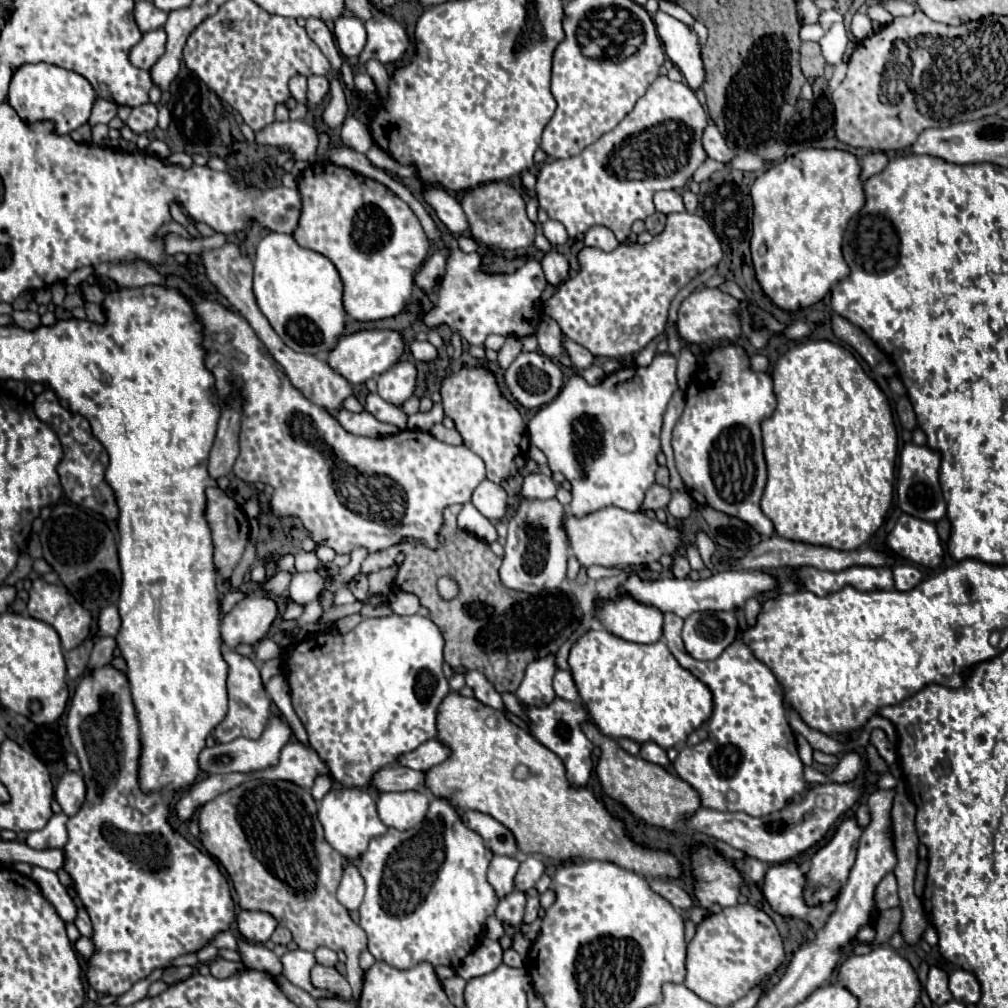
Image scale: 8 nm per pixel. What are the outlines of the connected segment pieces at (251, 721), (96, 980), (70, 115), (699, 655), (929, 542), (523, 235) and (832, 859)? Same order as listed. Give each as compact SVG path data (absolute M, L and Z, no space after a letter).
M223 649L223 659L229 665L229 675L227 675L227 693L229 693L229 711L225 719L215 727L215 737L219 743L233 741L237 737L249 737L257 739L271 715L271 701L261 685L261 675L257 665L249 659L239 655L235 649Z
M109 663L81 679L67 713L67 733L81 761L81 773L87 783L87 799L81 805L81 811L69 817L69 841L63 847L67 855L65 871L73 877L75 891L95 929L93 943L97 953L89 961L87 977L93 989L123 995L153 969L167 967L179 955L199 951L217 933L227 931L235 919L235 903L229 893L229 883L217 863L171 829L167 823L169 809L163 795L145 795L139 789L139 725L123 671Z
M49 63L19 67L11 79L11 87L7 95L7 103L17 111L17 115L25 123L53 121L55 125L53 131L57 135L69 135L71 131L85 125L91 115L91 107L95 99L97 99L95 91L83 75Z
M699 611L685 619L683 643L695 659L717 659L737 639L735 611Z
M911 515L899 517L887 537L887 545L895 555L931 569L943 559L943 547L935 525L923 523L923 519L911 519Z
M491 181L463 191L461 207L463 207L463 213L467 215L471 237L481 245L487 245L493 249L517 251L517 249L531 247L535 243L537 227L525 213L523 195L505 181Z
M847 817L847 819L841 821L841 825L837 827L831 841L827 845L823 845L813 855L813 859L809 863L809 869L805 873L807 883L805 883L805 889L803 889L803 899L805 899L805 903L809 907L829 903L829 901L835 899L835 895L839 895L839 891L845 885L845 881L849 877L849 871L851 871L851 867L855 863L855 851L857 851L859 837L861 837L861 829L857 827L857 821L853 817Z

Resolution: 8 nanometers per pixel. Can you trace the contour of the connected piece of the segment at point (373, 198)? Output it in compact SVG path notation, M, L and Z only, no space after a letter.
M313 163L297 177L303 209L299 225L293 231L293 239L311 251L317 251L331 259L343 279L343 303L347 315L357 321L377 321L395 317L401 313L413 293L413 277L429 257L429 239L405 201L401 201L385 185L363 177L347 167L337 167L333 163Z

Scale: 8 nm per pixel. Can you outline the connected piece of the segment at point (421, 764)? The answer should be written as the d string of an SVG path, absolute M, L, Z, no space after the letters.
M431 739L427 743L419 745L415 751L403 755L403 759L399 763L405 767L417 769L417 771L429 771L431 767L443 763L449 757L451 757L451 749L445 743L441 743L439 739Z

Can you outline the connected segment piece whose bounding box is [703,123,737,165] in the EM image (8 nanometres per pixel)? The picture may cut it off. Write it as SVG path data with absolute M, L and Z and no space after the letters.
M711 123L711 125L705 129L705 133L703 133L703 147L705 147L705 153L707 153L711 159L715 159L715 161L719 161L719 163L725 163L725 165L731 163L731 161L737 157L737 153L727 147L723 135L719 133L719 129L717 129L713 123Z

